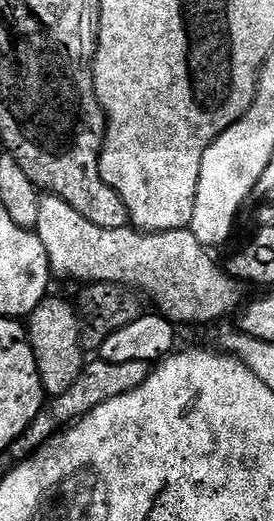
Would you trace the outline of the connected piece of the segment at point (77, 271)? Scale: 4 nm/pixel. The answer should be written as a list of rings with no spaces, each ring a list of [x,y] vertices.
[[[47,193],[41,201],[36,233],[44,244],[44,252],[48,252],[50,269],[55,275],[63,274],[66,278],[75,278],[76,281],[82,282],[81,284],[115,282],[121,286],[129,286],[131,290],[141,292],[147,299],[150,297],[154,301],[153,309],[175,324],[218,322],[230,313],[233,315],[243,305],[243,283],[231,278],[219,263],[217,266],[210,259],[211,251],[202,246],[200,240],[196,240],[190,229],[161,230],[155,234],[148,234],[145,230],[135,230],[129,225],[120,228],[100,228],[93,226],[76,212],[71,204],[54,194]]]

